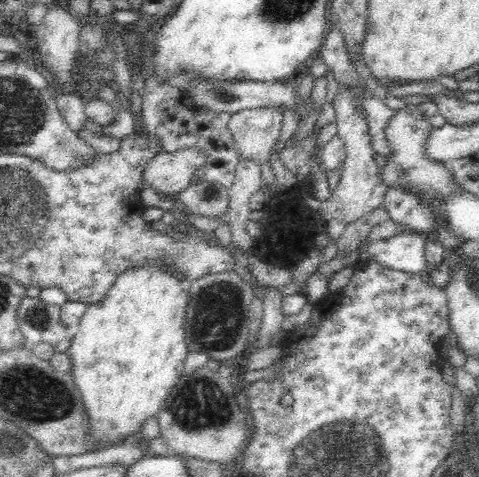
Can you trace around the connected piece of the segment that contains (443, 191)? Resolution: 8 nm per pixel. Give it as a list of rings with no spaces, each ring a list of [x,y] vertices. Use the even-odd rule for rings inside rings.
[[[405,107],[395,111],[395,114],[390,117],[384,127],[384,134],[388,146],[391,148],[391,155],[387,158],[386,166],[380,169],[379,175],[387,188],[401,186],[407,188],[409,192],[421,192],[429,198],[431,204],[440,204],[444,198],[448,198],[450,194],[454,194],[462,188],[454,181],[452,173],[446,168],[446,165],[430,159],[424,151],[426,138],[433,128],[428,119],[418,109],[410,110]]]

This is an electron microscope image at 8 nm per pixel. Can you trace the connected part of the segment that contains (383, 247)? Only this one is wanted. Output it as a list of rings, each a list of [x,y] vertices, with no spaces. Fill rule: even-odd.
[[[414,230],[379,239],[367,246],[365,256],[388,268],[419,276],[428,269],[424,257],[426,237]]]

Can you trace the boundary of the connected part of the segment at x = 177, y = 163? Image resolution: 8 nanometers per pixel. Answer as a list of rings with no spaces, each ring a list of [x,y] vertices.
[[[193,146],[172,153],[158,152],[144,168],[142,180],[163,197],[176,196],[191,184],[197,168],[205,163],[205,154]]]

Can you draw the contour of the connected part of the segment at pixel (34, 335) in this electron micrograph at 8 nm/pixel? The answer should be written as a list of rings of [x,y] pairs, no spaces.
[[[24,297],[16,308],[20,333],[29,345],[47,342],[56,347],[62,340],[71,340],[73,332],[60,319],[60,305],[47,304],[40,297]]]

